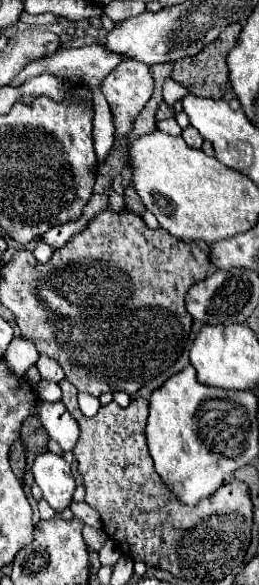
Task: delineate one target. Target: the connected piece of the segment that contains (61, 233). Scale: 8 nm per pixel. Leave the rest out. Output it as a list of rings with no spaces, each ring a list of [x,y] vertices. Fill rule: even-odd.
[[[80,217],[80,219],[78,219],[78,221],[74,221],[74,223],[58,225],[58,227],[50,229],[44,237],[40,237],[40,241],[42,241],[42,243],[46,243],[46,245],[50,245],[54,251],[56,251],[56,249],[62,249],[62,247],[68,243],[68,239],[70,239],[72,235],[76,235],[76,233],[84,231],[84,229],[86,229],[86,225],[88,225],[88,221],[86,221],[84,217]]]

